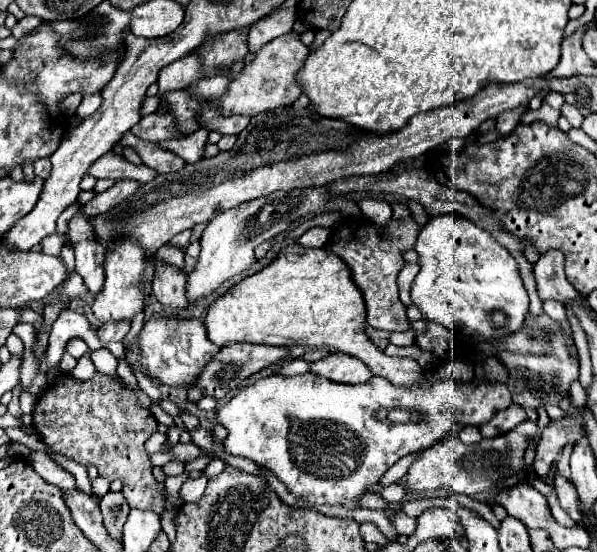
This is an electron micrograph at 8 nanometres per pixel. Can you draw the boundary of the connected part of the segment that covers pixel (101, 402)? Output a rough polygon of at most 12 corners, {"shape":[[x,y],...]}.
{"shape":[[61,373],[33,429],[53,455],[163,511],[143,443],[153,413],[121,377]]}

